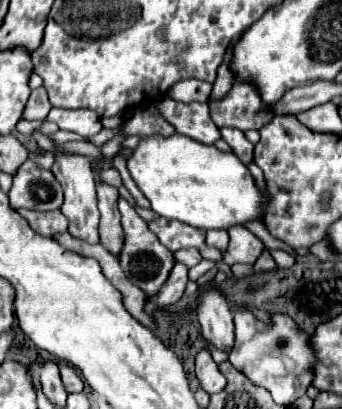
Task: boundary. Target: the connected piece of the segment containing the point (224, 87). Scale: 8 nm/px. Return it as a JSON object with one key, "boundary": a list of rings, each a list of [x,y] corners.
{"boundary":[[[228,47],[228,53],[226,53],[224,63],[222,63],[220,69],[218,69],[218,77],[216,77],[216,81],[214,81],[214,89],[212,89],[210,99],[220,99],[220,97],[224,97],[224,95],[230,91],[230,87],[232,87],[232,83],[234,83],[234,77],[232,77],[232,73],[228,71],[228,63],[230,63],[230,47]]]}

